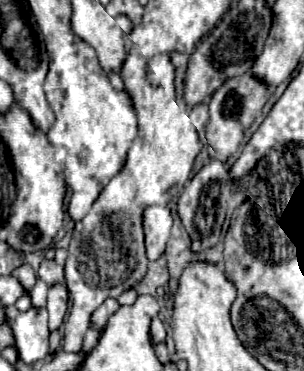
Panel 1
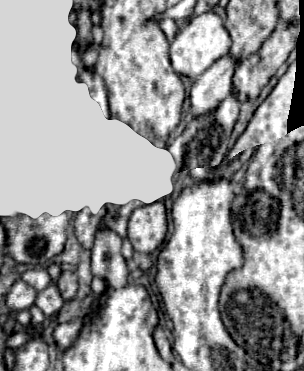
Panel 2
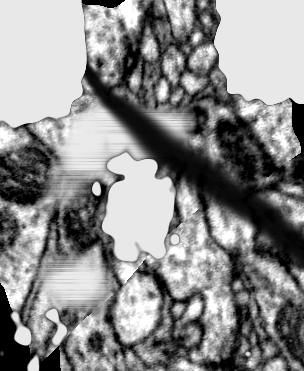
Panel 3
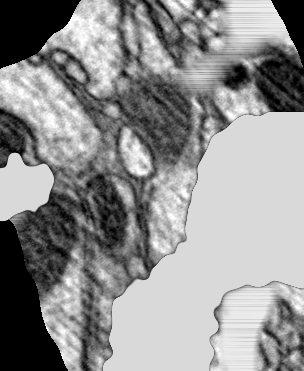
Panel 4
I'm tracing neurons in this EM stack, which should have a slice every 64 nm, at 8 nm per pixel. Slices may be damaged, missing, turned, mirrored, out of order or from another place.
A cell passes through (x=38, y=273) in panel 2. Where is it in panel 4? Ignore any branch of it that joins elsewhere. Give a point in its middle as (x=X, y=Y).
(x=216, y=44)

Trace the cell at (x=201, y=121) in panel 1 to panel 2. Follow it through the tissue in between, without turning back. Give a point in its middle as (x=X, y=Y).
(x=214, y=86)

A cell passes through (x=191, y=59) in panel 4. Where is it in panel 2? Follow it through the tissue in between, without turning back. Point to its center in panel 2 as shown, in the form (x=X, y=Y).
(x=50, y=301)

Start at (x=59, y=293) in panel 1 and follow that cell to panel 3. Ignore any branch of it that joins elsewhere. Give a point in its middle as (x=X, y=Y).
(x=158, y=8)

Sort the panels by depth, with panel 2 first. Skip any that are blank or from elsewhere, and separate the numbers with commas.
2, 3, 4, 1

